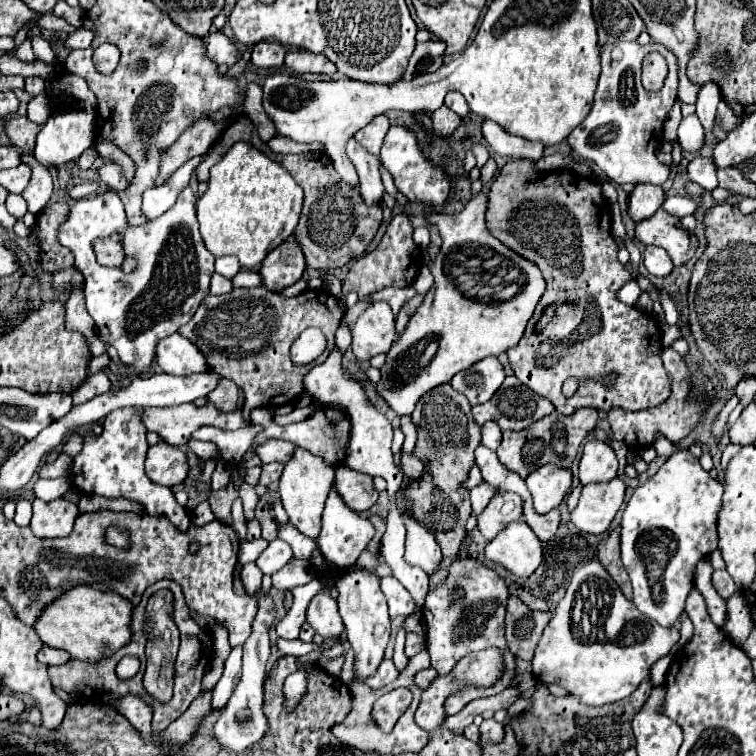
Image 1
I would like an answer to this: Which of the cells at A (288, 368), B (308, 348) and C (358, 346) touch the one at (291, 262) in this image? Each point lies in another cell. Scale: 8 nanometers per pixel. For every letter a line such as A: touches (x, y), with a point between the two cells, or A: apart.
A: touches (270, 289)
B: apart
C: apart

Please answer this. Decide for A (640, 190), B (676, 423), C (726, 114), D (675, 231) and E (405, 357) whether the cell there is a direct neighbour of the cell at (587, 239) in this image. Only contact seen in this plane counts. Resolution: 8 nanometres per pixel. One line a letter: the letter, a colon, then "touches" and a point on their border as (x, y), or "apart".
A: apart
B: touches (651, 406)
C: apart
D: apart
E: touches (519, 255)

